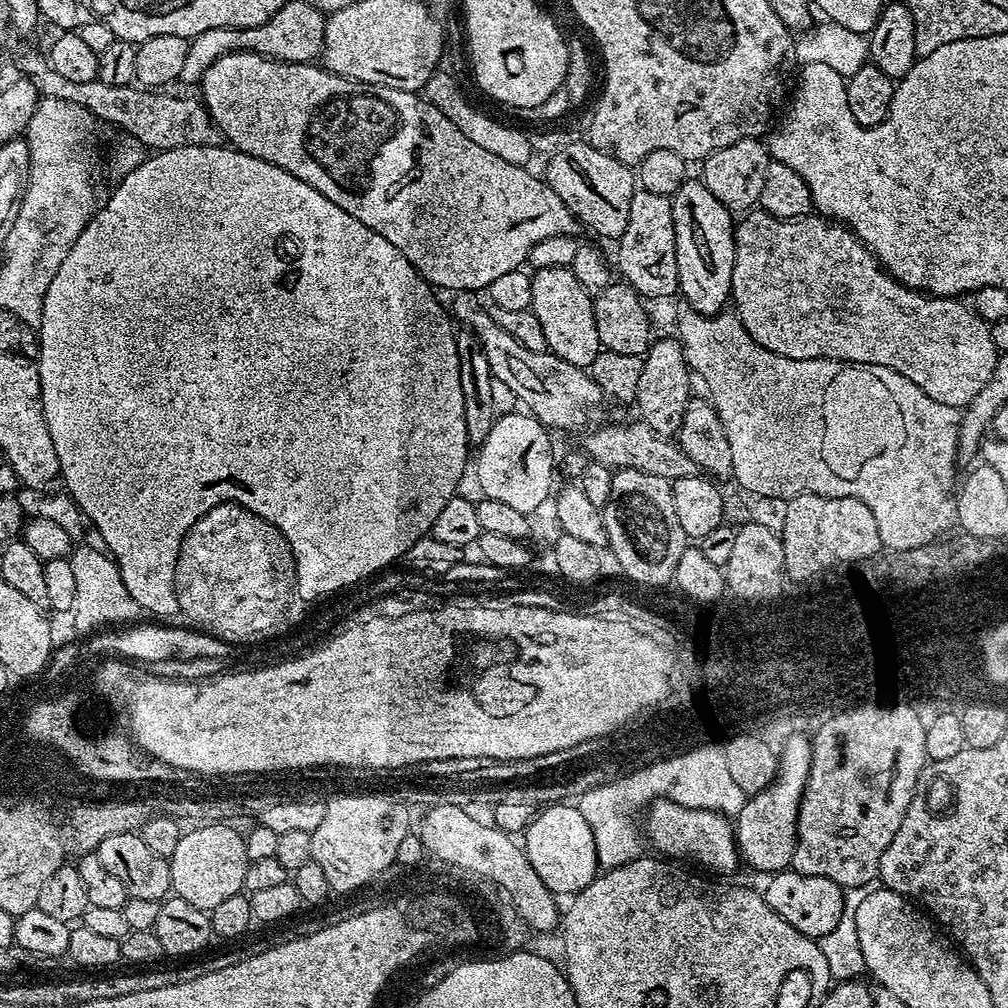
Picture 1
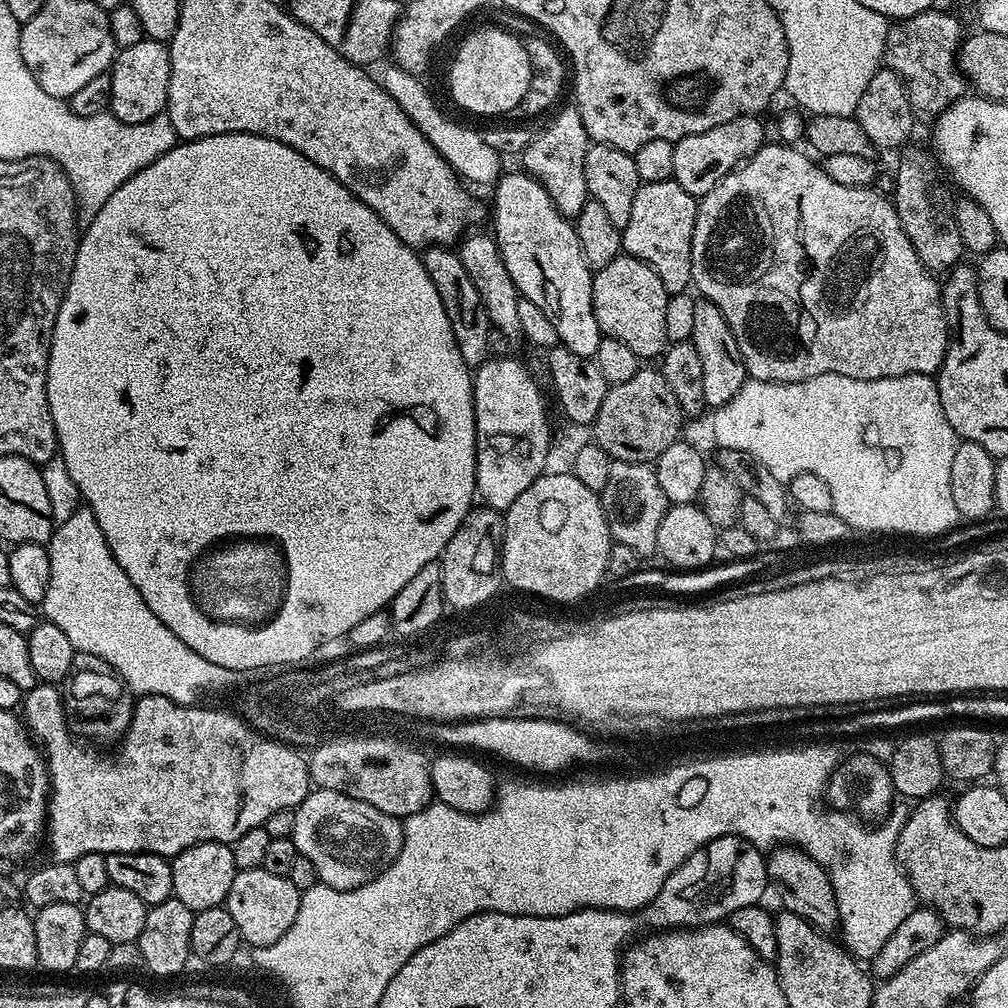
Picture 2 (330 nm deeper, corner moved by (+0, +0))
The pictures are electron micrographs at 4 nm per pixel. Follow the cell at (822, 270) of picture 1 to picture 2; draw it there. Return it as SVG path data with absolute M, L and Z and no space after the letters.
M784 142L775 143L763 144L739 168L726 174L726 178L722 178L714 190L699 197L696 206L692 239L692 284L697 288L695 291L703 299L714 302L714 306L722 310L722 318L730 322L738 350L742 350L745 373L753 380L789 384L802 382L806 378L818 378L818 374L842 374L846 378L877 380L883 376L905 376L915 372L932 376L939 372L948 349L948 327L944 306L940 303L942 288L937 277L929 272L918 254L914 254L914 246L910 246L910 238L906 238L906 230L902 230L895 203L871 187L841 186L834 182L834 178L830 178L830 174L824 172L817 161L815 164L810 157L803 156L796 146Z

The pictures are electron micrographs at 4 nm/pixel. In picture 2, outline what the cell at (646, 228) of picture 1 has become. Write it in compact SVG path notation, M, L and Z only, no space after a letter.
M674 179L641 184L634 194L630 222L626 222L622 230L623 251L653 268L669 294L688 292L692 284L692 239L697 203L697 197L682 190Z

